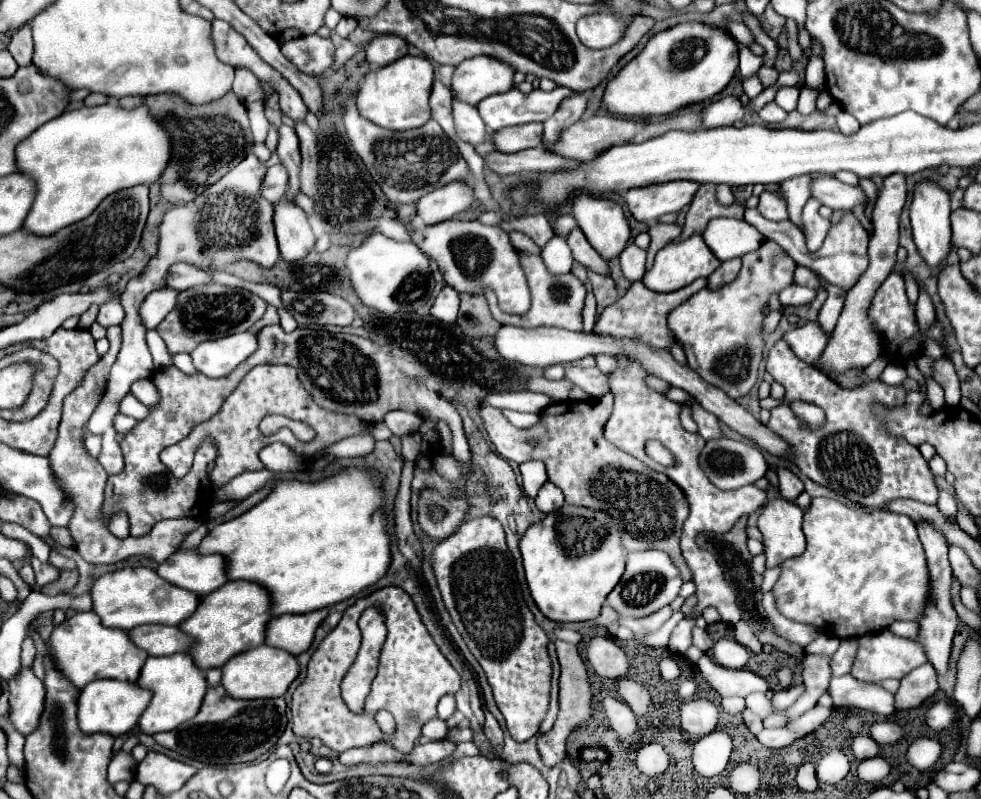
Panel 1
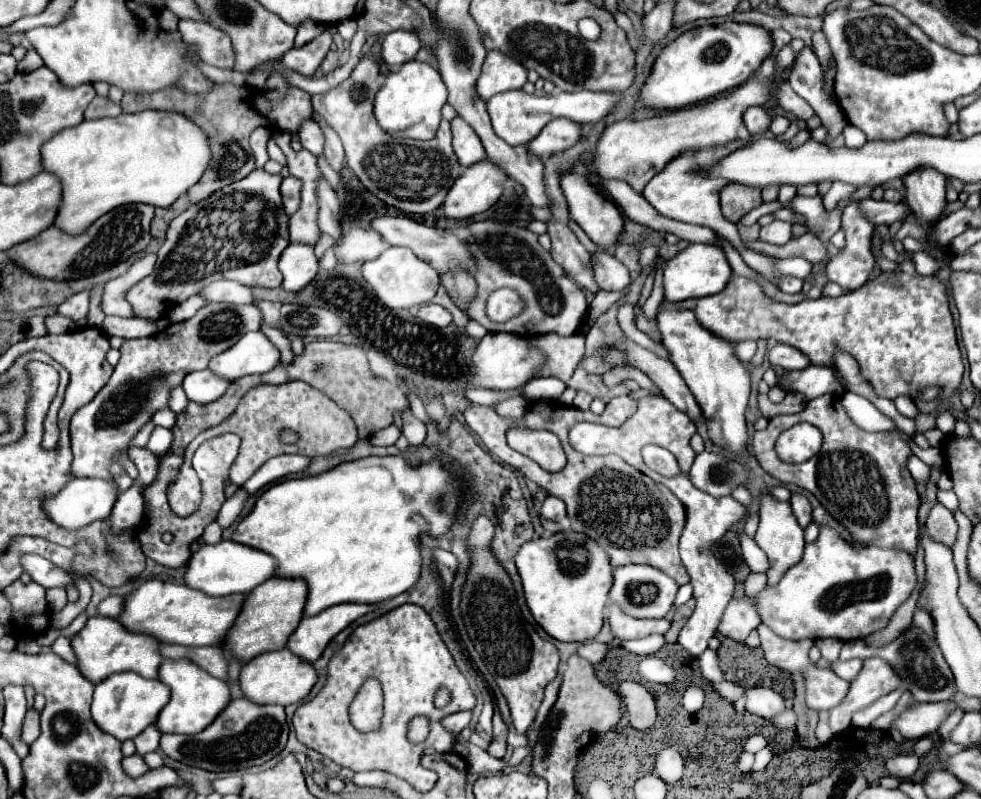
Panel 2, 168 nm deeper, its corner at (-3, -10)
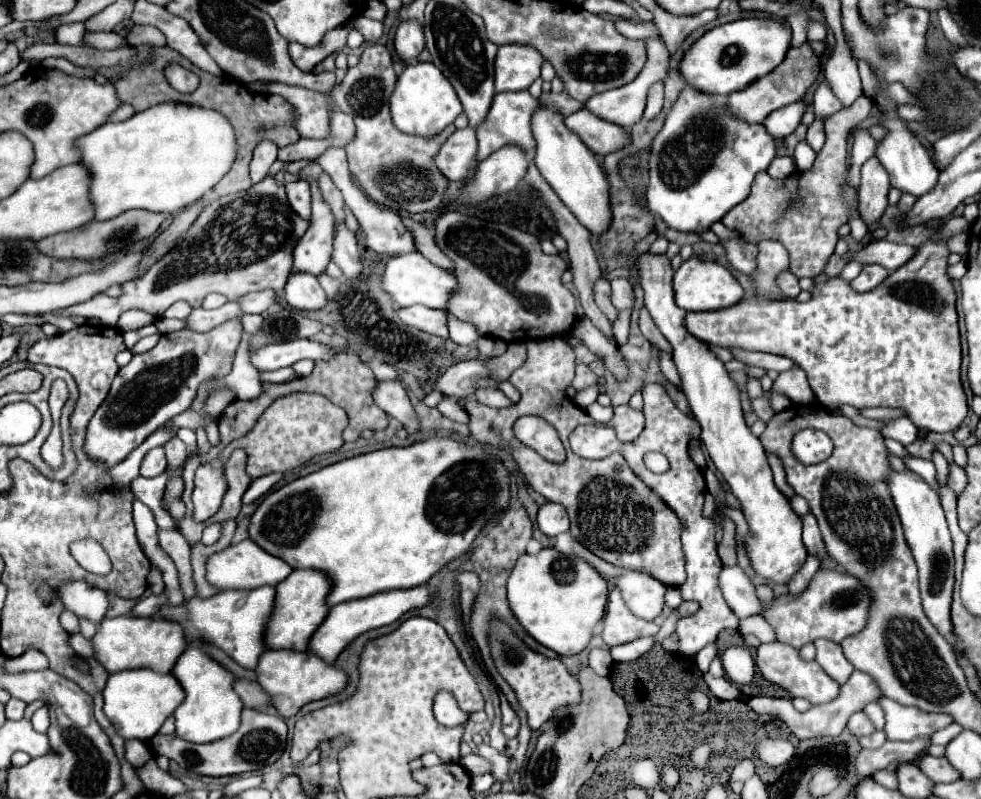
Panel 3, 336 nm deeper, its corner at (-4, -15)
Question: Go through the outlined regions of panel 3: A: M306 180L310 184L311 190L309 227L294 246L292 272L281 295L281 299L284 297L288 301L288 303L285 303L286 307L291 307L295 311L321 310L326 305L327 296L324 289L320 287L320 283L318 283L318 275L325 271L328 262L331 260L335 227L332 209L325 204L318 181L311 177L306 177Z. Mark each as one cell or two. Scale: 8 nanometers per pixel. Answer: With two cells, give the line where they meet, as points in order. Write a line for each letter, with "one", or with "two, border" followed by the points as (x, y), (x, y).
A: two, border (292, 272), (306, 270), (317, 276)

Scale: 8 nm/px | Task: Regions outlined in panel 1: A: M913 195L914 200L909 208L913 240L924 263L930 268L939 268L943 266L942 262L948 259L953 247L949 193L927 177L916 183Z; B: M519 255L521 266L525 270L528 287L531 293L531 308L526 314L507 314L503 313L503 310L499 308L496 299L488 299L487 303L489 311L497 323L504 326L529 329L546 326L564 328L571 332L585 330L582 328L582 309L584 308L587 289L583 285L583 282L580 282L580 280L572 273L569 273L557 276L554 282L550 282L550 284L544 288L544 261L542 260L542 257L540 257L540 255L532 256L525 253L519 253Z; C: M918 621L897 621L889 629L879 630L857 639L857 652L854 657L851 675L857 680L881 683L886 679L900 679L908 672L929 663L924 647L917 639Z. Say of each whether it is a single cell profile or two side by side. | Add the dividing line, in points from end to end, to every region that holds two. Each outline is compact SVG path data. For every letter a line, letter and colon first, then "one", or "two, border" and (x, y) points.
A: one
B: one
C: two, border (889, 629), (904, 637), (916, 639)

